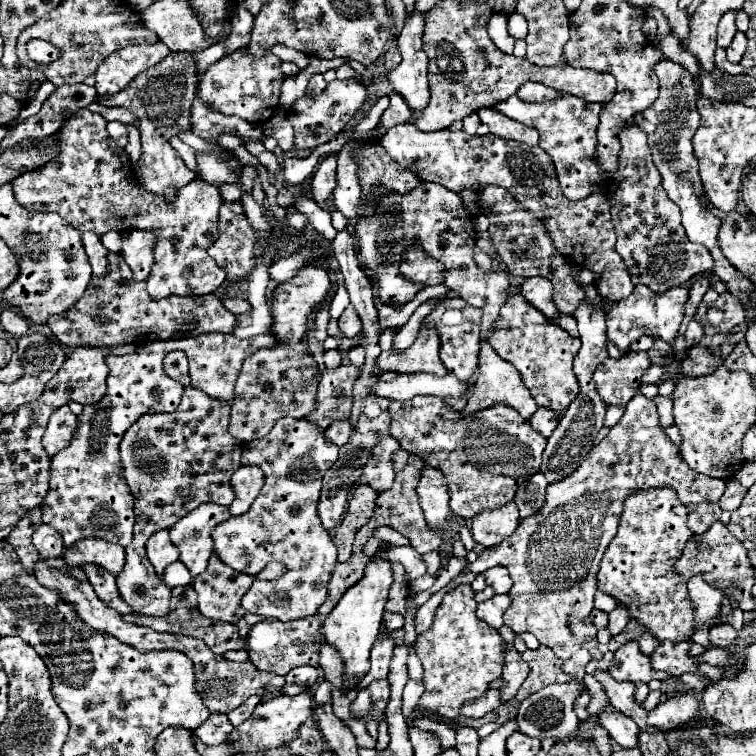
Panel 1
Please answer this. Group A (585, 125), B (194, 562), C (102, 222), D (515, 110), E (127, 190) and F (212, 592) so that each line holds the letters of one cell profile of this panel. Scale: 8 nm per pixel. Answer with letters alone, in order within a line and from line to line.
A D
B
C E
F

